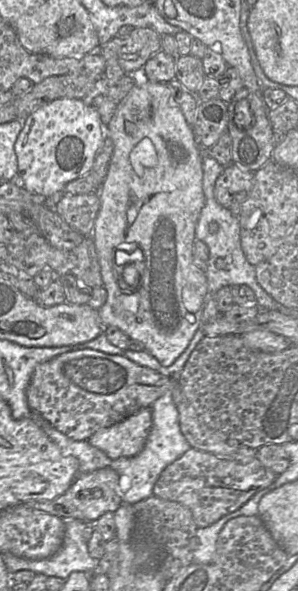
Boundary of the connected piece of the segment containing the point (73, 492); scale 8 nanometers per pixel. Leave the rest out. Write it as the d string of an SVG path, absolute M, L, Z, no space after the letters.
M101 468L89 473L79 474L67 491L53 500L31 500L20 505L26 505L61 518L95 522L106 512L115 513L123 503L119 489L119 475L112 468Z

